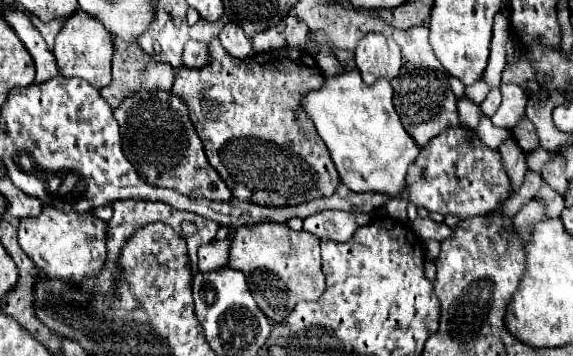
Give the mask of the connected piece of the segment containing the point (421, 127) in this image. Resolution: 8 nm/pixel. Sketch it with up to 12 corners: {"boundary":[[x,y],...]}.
{"boundary":[[405,63],[393,105],[419,147],[459,125],[445,71]]}

